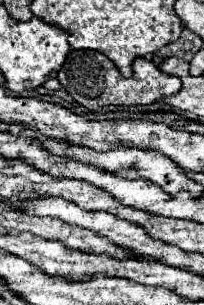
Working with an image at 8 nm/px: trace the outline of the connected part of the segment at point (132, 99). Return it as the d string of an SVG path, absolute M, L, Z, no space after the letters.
M71 50L65 58L61 70L57 72L57 80L61 86L69 92L69 96L85 106L87 110L99 110L103 106L115 104L115 106L139 106L139 104L153 104L155 100L163 96L177 94L181 88L181 82L175 76L169 76L161 72L153 62L145 58L137 58L133 62L133 76L123 78L115 64L101 52L95 50Z

